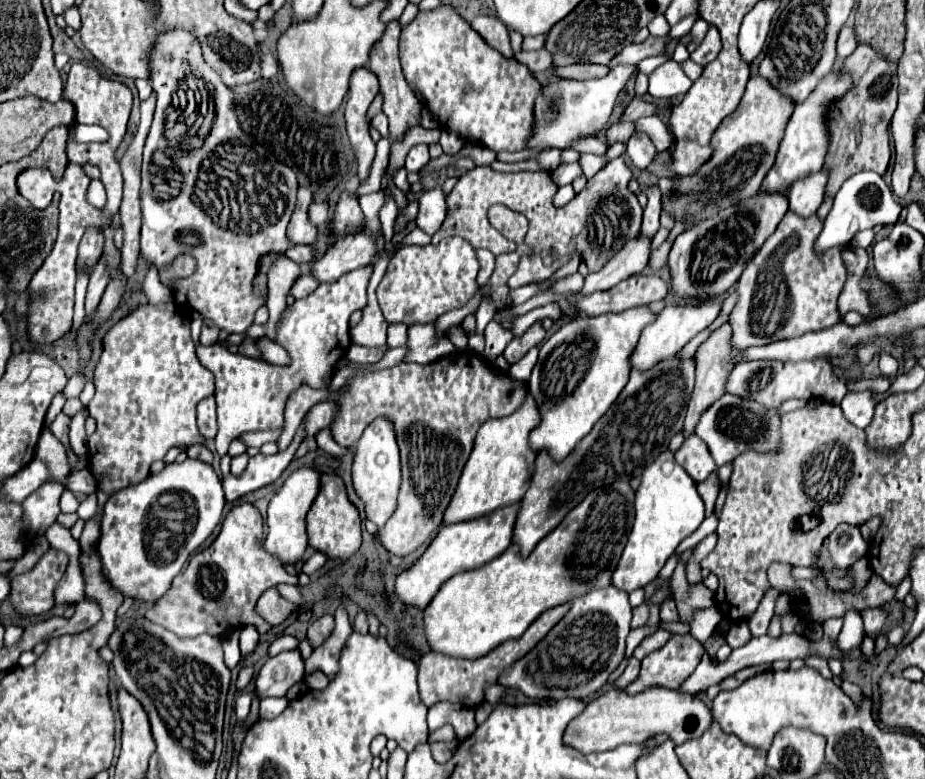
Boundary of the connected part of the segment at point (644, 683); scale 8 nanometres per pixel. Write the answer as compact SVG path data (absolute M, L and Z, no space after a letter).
M673 634L663 648L643 658L641 674L633 684L627 686L627 692L633 694L645 690L647 686L679 688L701 662L701 656L703 644L699 640L689 634Z

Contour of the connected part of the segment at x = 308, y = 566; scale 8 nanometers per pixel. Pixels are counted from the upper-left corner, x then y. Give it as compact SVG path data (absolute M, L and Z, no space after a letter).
M315 552L302 567L302 572L311 575L319 570L327 561L327 556L321 552Z

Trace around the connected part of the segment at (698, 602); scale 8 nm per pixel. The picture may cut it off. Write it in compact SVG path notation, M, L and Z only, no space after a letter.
M681 560L671 576L673 598L676 602L680 622L688 624L693 617L693 610L709 608L715 604L713 592L705 584L689 584L685 578L685 562Z

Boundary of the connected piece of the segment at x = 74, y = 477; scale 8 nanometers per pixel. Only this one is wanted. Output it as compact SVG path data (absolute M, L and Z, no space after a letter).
M77 470L67 476L67 490L71 492L83 492L83 494L93 494L97 490L97 484L93 482L93 474L89 470Z

